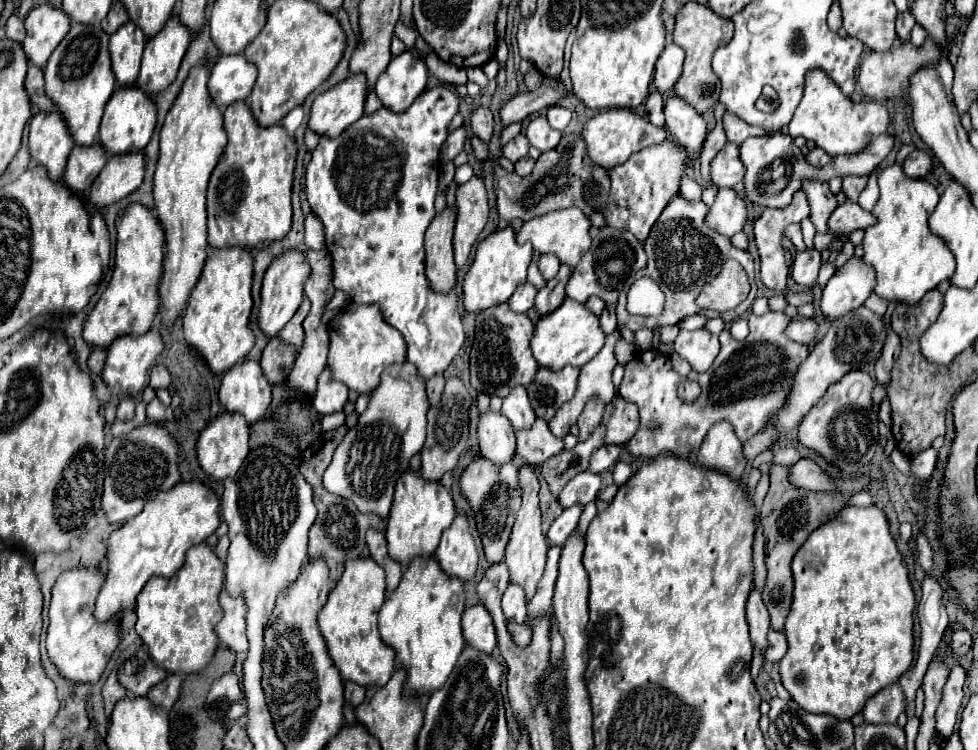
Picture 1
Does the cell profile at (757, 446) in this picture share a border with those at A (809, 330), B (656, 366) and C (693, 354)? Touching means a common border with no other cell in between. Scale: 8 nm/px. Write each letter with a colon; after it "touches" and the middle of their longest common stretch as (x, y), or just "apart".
A: apart
B: touches (754, 434)
C: apart

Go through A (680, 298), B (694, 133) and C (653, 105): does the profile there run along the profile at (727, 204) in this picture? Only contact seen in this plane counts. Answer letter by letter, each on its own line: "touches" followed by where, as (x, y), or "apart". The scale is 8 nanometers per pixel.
A: touches (712, 228)
B: apart
C: apart

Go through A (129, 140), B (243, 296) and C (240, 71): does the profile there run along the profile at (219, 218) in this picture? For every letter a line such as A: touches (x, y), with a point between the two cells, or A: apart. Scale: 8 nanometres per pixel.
A: apart
B: touches (232, 246)
C: touches (232, 103)

